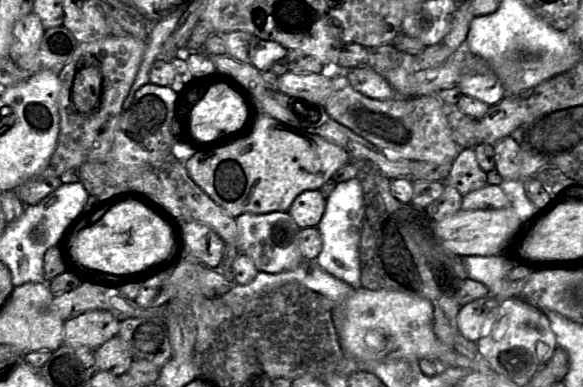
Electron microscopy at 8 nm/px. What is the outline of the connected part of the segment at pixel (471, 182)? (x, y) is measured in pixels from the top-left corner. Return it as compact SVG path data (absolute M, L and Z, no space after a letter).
M474 148L460 150L446 183L455 187L463 196L488 184L487 173L480 167Z

